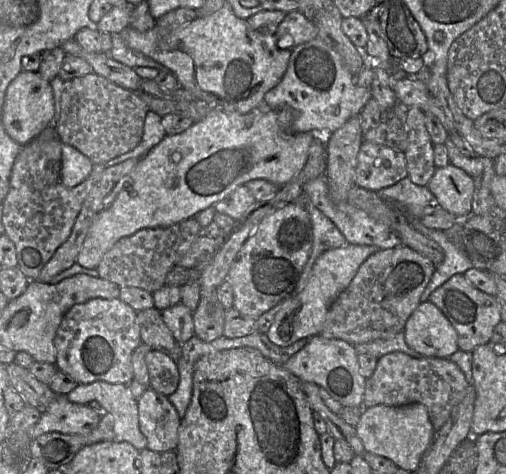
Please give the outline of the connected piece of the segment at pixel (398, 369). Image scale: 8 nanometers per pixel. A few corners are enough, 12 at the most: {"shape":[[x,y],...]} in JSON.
{"shape":[[395,351],[366,379],[363,407],[421,403],[438,431],[469,386],[443,358]]}

